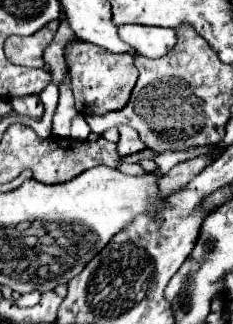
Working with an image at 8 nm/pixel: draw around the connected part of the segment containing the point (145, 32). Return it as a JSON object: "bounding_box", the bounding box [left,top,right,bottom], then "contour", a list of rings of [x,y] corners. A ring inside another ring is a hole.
{"bounding_box":[118,25,176,57],"contour":[[[120,25],[118,35],[124,43],[134,47],[138,55],[144,57],[162,57],[176,43],[174,29],[166,27],[146,27],[146,25]]]}

